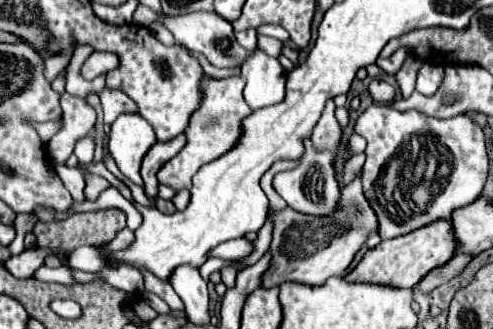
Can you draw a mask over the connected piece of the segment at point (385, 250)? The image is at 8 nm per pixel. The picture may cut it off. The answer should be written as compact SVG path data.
M448 220L434 222L432 226L424 226L420 230L414 230L412 234L404 234L394 240L384 240L378 246L366 250L362 260L350 274L344 276L344 280L392 286L392 288L414 288L432 268L448 262L454 256L454 250L456 242L452 238Z

